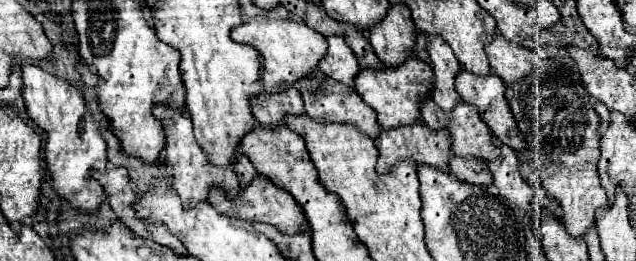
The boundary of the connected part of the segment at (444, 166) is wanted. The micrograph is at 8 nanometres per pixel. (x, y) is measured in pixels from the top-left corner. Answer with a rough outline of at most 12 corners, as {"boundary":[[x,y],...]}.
{"boundary":[[423,123],[381,131],[377,173],[397,163],[449,171],[451,137]]}

